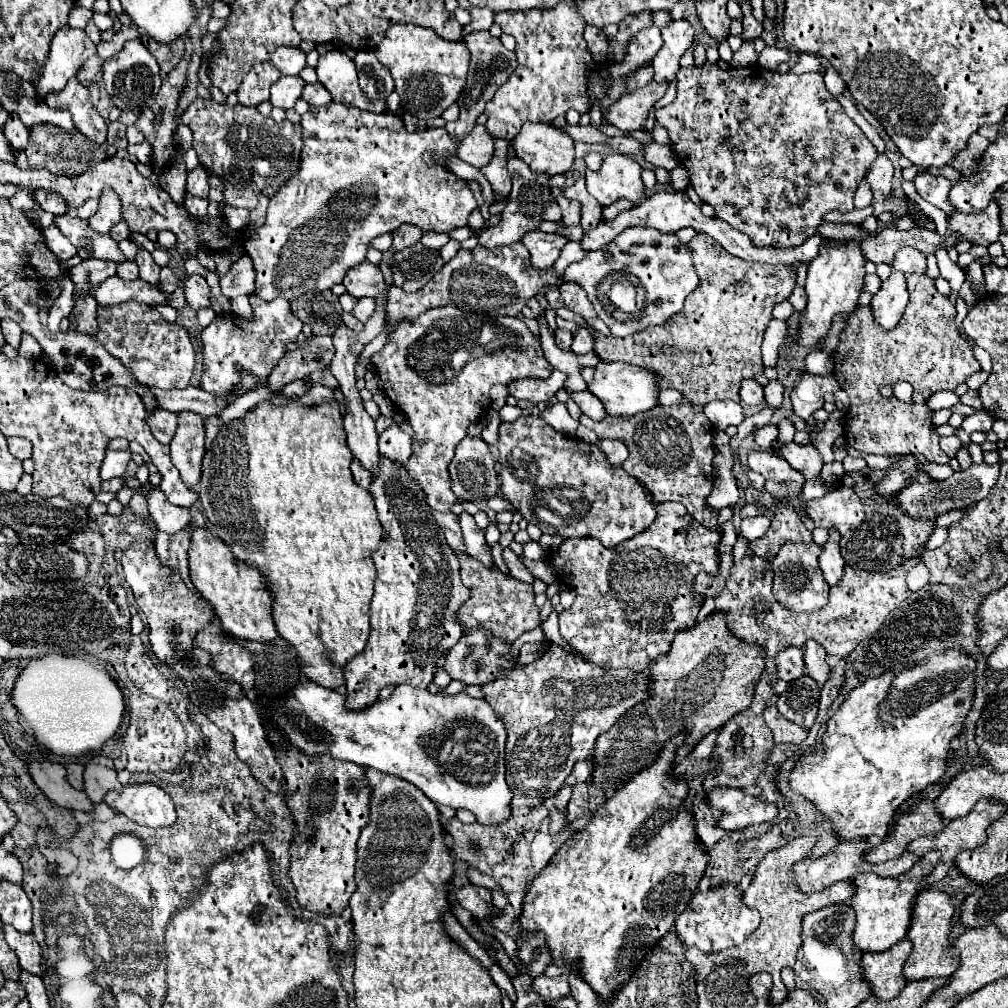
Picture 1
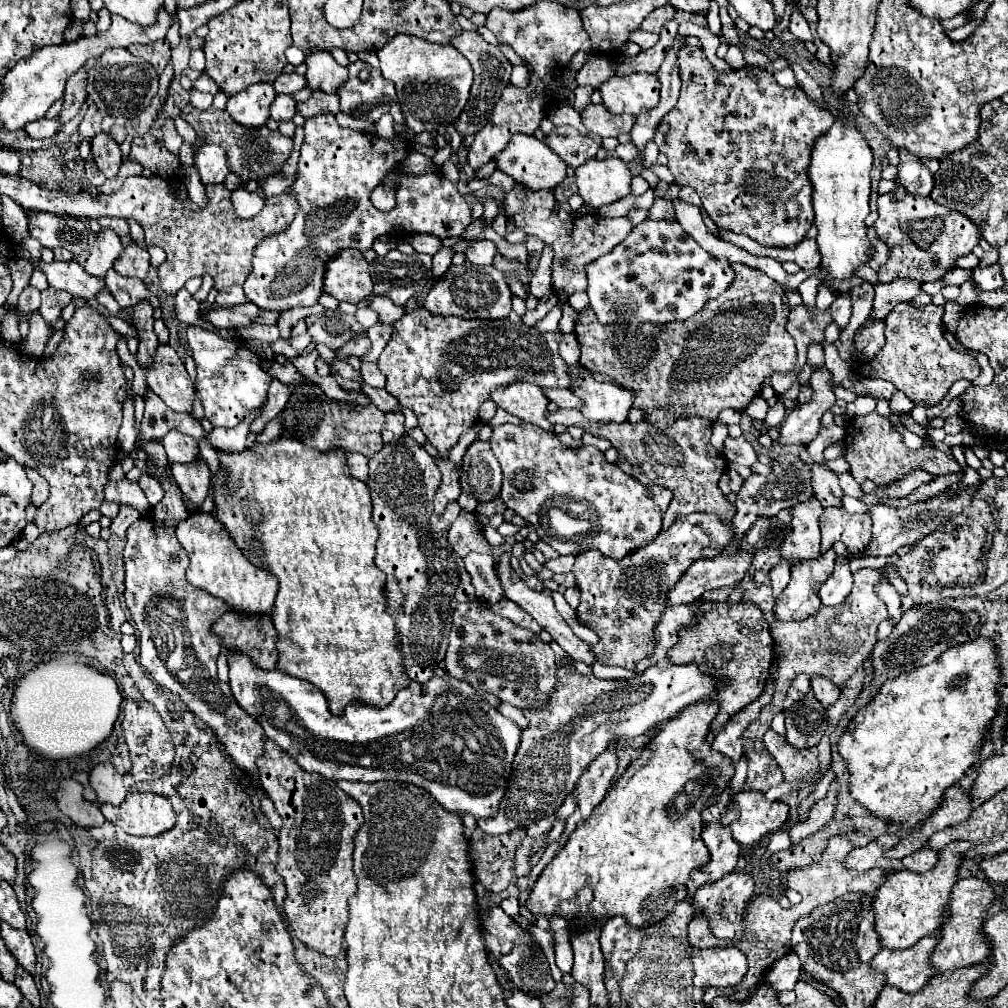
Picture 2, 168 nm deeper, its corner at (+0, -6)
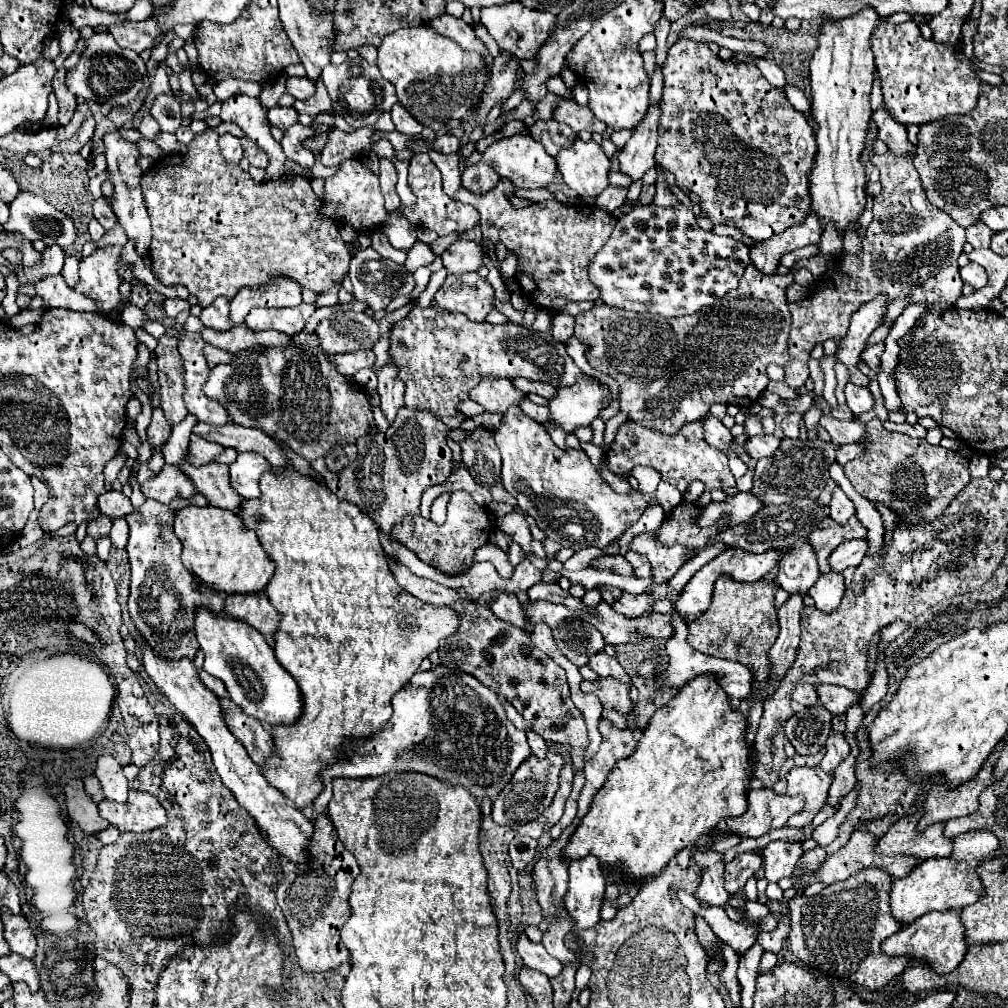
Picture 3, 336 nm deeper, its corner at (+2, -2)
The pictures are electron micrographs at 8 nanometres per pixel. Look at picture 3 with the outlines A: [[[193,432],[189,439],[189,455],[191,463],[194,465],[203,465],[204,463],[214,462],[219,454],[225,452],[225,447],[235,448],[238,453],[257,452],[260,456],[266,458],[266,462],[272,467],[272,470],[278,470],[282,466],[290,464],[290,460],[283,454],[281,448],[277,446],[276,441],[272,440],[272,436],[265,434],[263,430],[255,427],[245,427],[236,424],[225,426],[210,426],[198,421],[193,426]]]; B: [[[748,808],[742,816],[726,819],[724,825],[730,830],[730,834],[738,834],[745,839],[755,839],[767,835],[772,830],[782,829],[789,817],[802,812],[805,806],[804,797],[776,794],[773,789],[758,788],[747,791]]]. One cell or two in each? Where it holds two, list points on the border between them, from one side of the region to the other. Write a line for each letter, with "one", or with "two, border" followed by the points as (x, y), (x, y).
A: two, border (192, 433), (211, 441), (216, 441), (224, 447)
B: one

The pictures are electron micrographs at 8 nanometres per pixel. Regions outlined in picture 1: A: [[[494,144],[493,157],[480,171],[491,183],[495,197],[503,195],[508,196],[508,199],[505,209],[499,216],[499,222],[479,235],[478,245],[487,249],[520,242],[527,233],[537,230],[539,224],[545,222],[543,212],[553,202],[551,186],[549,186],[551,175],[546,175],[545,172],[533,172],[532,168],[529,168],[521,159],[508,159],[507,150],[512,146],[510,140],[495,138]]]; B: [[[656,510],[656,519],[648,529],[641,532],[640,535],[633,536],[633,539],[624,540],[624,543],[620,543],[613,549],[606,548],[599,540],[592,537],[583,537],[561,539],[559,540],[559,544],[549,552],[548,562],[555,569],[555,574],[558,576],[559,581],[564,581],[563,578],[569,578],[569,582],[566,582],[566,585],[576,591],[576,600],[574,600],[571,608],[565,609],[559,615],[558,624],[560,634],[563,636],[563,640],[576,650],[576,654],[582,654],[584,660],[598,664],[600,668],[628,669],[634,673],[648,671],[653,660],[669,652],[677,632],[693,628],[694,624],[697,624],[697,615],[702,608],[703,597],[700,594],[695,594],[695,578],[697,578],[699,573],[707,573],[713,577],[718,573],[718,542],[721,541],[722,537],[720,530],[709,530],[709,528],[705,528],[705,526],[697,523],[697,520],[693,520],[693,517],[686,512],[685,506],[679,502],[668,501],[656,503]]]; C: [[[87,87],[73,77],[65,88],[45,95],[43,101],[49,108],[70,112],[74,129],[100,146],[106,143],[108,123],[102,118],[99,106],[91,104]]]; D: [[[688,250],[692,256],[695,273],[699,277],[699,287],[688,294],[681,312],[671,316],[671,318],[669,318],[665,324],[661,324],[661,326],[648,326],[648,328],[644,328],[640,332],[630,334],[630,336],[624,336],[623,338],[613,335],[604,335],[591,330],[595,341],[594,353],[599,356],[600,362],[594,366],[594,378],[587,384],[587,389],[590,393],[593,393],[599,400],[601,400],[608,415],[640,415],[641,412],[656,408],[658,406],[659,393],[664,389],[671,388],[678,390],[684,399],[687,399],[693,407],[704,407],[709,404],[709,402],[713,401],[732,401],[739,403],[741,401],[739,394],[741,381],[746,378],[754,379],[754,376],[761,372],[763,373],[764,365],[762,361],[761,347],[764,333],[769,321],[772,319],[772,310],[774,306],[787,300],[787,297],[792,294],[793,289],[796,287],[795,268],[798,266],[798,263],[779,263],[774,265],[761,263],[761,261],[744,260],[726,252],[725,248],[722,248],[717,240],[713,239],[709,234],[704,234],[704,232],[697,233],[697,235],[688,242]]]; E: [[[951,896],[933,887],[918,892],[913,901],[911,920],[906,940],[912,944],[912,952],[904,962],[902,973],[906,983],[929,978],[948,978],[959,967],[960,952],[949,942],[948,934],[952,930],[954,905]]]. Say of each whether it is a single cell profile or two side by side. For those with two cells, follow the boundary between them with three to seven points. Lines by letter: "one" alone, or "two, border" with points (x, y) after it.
A: two, border (508, 159), (506, 161), (506, 168), (511, 179), (511, 189), (508, 195)
B: one
C: one
D: two, border (600, 361), (621, 359), (641, 367), (646, 367), (658, 375), (658, 385), (662, 389)
E: one

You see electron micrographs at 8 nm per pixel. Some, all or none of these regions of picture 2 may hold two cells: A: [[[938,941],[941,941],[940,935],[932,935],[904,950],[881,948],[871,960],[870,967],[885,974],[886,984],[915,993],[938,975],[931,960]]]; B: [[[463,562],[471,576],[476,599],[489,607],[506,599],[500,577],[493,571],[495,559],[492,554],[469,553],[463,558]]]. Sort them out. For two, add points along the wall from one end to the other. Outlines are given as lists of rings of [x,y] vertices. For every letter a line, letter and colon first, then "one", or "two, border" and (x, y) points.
A: one
B: one

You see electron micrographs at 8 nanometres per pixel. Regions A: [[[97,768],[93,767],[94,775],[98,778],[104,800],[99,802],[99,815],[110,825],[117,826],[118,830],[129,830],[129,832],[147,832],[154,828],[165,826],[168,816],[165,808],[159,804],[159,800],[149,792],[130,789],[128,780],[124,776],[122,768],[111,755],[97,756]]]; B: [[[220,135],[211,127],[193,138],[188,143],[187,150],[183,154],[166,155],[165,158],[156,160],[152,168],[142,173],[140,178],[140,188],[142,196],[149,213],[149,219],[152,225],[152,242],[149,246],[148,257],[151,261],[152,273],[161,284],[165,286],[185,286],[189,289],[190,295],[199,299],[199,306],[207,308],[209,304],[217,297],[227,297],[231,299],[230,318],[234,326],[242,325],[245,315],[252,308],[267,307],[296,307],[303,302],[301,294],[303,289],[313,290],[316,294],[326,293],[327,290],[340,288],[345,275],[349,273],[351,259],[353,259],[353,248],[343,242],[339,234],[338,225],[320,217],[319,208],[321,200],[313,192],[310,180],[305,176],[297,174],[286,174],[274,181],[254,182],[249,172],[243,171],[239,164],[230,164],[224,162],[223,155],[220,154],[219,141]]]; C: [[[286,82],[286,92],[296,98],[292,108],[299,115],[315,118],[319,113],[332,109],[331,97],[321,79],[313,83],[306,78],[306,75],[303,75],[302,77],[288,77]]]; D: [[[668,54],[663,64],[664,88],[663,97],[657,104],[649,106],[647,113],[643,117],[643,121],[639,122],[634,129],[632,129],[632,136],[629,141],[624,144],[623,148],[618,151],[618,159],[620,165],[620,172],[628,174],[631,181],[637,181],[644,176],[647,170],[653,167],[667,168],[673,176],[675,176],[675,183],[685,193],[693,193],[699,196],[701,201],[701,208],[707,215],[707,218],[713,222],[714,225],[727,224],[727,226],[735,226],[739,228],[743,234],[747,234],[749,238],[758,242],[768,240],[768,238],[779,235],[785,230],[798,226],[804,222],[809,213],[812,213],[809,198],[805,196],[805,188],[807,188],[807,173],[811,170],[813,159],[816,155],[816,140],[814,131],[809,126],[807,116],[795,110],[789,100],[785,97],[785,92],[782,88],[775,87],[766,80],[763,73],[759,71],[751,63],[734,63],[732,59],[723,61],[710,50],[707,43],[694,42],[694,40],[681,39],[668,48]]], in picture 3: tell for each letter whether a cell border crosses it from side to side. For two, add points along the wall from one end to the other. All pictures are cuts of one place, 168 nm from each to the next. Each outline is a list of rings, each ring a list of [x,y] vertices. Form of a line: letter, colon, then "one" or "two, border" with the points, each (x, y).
A: two, border (129, 788), (126, 800), (122, 803), (107, 798), (104, 799)
B: two, border (304, 288), (292, 277), (275, 274), (265, 283), (244, 285), (232, 299)
C: two, border (315, 83), (313, 95), (296, 99)
D: two, border (662, 99), (654, 152), (654, 159), (658, 165)

